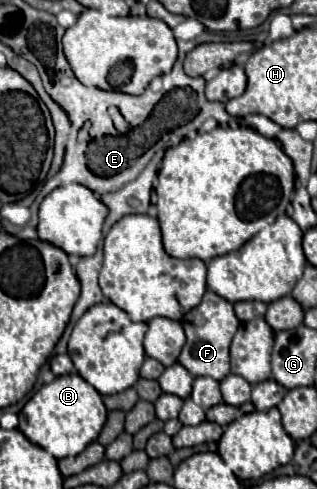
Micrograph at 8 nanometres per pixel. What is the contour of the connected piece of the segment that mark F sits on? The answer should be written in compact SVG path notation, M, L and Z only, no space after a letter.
M207 290L201 304L197 308L193 308L191 312L187 312L183 316L181 324L185 330L187 342L181 350L179 364L189 368L189 372L193 372L193 376L211 376L215 380L223 380L231 372L229 370L229 344L239 326L239 318L235 316L233 304L227 302L225 298L221 298L219 294Z

